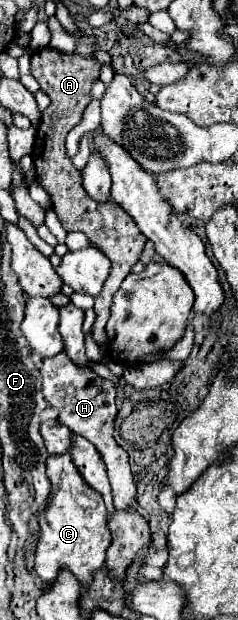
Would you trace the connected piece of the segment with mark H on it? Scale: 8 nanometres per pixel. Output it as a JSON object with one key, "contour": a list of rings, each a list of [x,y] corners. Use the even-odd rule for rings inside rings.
{"contour":[[[60,351],[54,357],[42,359],[40,375],[44,379],[42,393],[44,399],[50,407],[58,409],[58,419],[60,423],[68,425],[72,433],[78,433],[86,437],[102,455],[102,461],[108,469],[108,479],[112,485],[112,495],[114,495],[114,505],[118,509],[128,509],[136,505],[136,485],[134,485],[134,475],[130,471],[128,463],[128,453],[114,441],[114,421],[118,415],[116,407],[116,387],[114,381],[102,379],[88,367],[80,367],[68,359],[66,351]]]}

